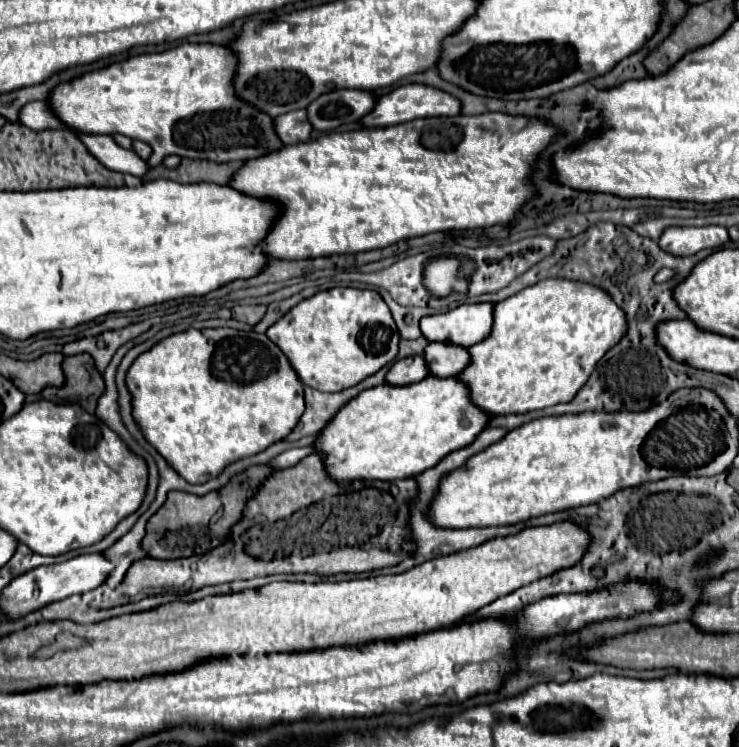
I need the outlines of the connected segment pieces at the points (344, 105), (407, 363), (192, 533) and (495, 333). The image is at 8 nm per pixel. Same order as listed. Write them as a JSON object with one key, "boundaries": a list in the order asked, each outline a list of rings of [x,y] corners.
{"boundaries":[[[[333,90],[309,104],[307,114],[315,130],[327,132],[341,124],[359,122],[375,108],[377,96],[371,90]]],[[[409,356],[409,358],[403,358],[403,360],[397,360],[391,370],[387,372],[387,378],[385,378],[385,384],[389,386],[405,386],[405,384],[413,384],[413,382],[419,382],[427,376],[427,366],[425,366],[425,360],[423,356]]],[[[251,466],[249,470],[235,474],[227,486],[221,490],[209,492],[205,496],[193,496],[187,492],[169,492],[167,502],[149,518],[147,534],[143,538],[143,550],[149,558],[157,560],[175,560],[195,554],[205,554],[211,548],[219,546],[233,524],[239,522],[245,500],[253,496],[259,488],[259,482],[267,478],[273,470],[269,466]]],[[[547,278],[495,304],[491,334],[467,348],[471,360],[457,378],[469,388],[471,402],[485,414],[505,416],[543,410],[561,402],[571,402],[587,382],[595,364],[621,340],[625,330],[623,310],[611,302],[603,290],[585,282]]]]}

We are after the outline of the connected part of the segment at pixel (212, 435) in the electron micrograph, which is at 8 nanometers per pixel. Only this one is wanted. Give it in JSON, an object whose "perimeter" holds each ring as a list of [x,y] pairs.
{"perimeter":[[[213,328],[213,330],[187,330],[181,334],[173,334],[165,340],[161,340],[159,344],[155,344],[151,350],[143,352],[141,356],[135,358],[135,362],[131,364],[127,378],[125,378],[127,390],[131,394],[131,404],[133,404],[133,418],[139,426],[139,430],[143,432],[145,440],[163,456],[167,458],[167,464],[179,472],[181,478],[185,478],[191,484],[201,484],[207,482],[209,478],[217,476],[227,464],[253,456],[257,452],[263,452],[267,446],[271,446],[273,442],[279,442],[281,438],[285,438],[295,424],[299,422],[301,414],[303,414],[303,384],[299,382],[295,370],[291,368],[287,356],[265,336],[265,334],[257,334],[257,332],[239,332],[233,328]]]}

